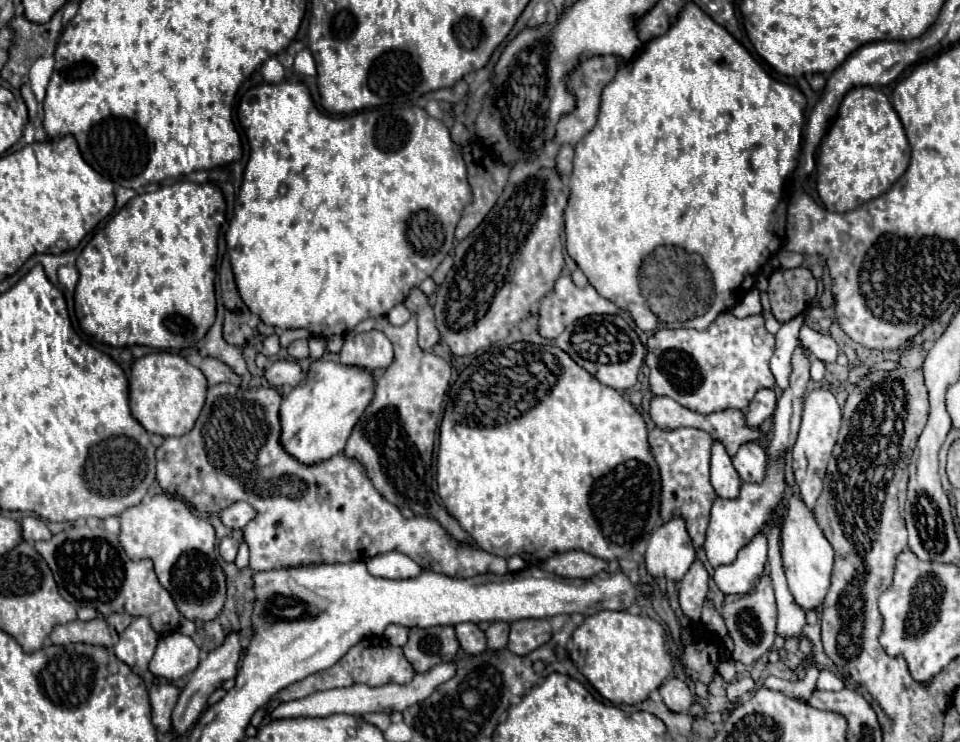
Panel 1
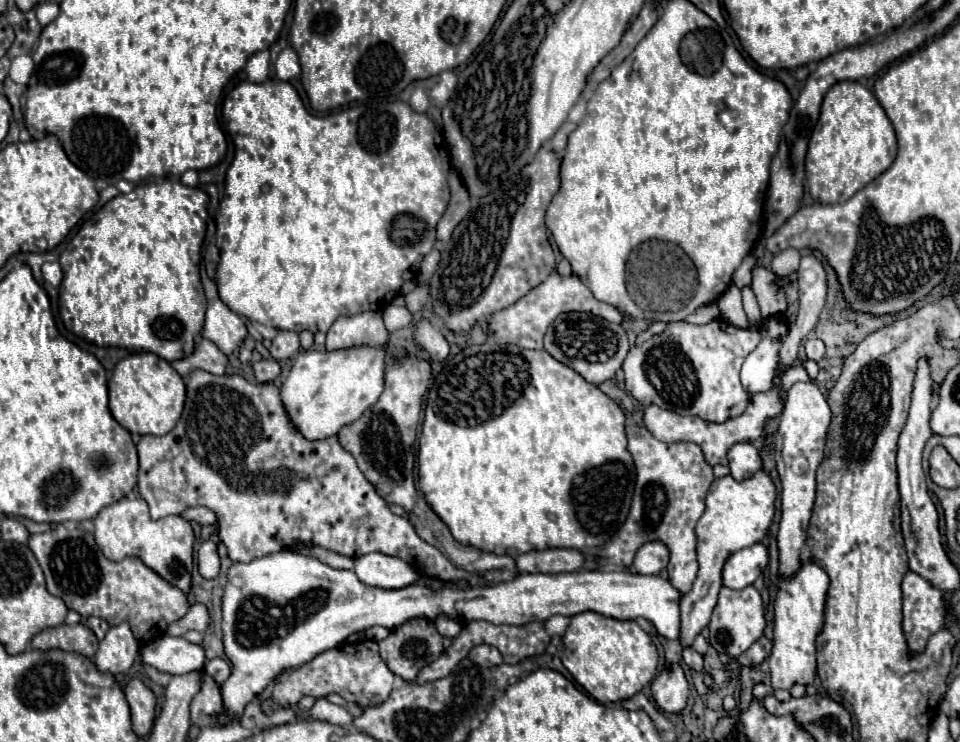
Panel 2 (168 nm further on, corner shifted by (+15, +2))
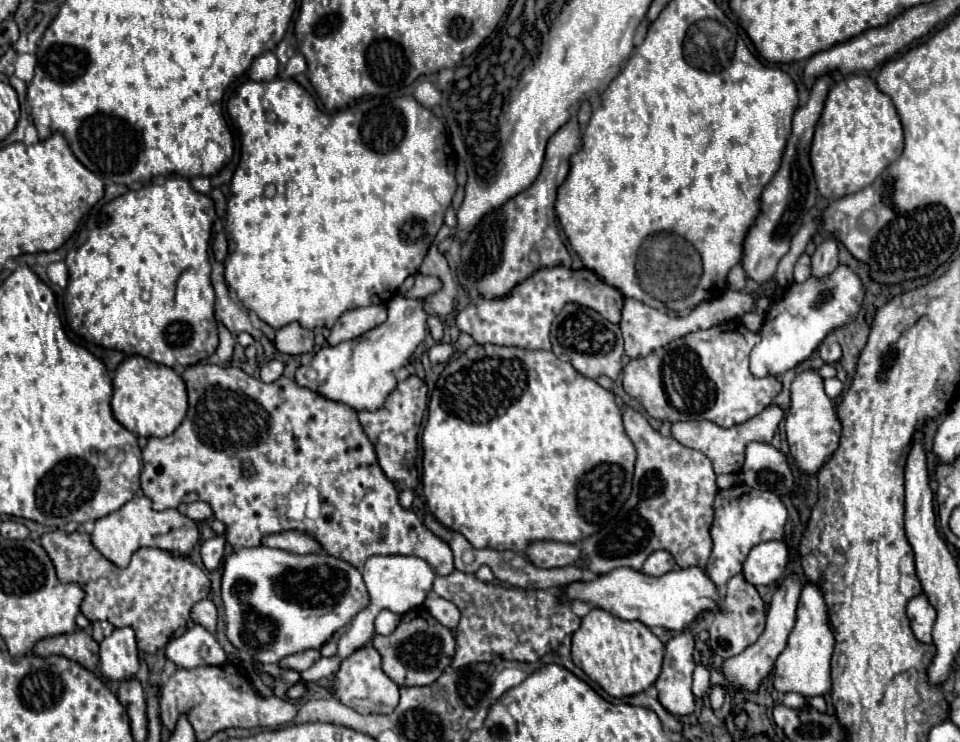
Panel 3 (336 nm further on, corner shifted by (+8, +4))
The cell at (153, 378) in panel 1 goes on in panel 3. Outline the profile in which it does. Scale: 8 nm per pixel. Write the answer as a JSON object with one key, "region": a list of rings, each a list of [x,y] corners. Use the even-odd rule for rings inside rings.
{"region":[[[127,357],[113,377],[111,409],[115,419],[133,435],[139,437],[167,437],[171,435],[187,413],[187,389],[183,379],[165,365],[143,357]]]}

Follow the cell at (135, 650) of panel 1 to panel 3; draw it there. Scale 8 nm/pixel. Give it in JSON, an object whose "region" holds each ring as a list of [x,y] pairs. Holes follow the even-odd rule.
{"region":[[[115,629],[109,637],[105,637],[99,649],[101,675],[107,681],[131,679],[139,671],[139,651],[135,645],[133,629]]]}

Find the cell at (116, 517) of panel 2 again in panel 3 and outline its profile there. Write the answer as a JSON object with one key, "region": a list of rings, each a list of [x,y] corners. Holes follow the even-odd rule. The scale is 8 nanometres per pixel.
{"region":[[[137,495],[131,501],[127,501],[119,511],[97,519],[95,529],[91,533],[91,543],[95,545],[95,549],[99,549],[99,553],[105,559],[119,567],[127,567],[131,555],[139,547],[157,547],[175,555],[189,555],[197,539],[199,531],[193,519],[181,515],[177,509],[153,511],[151,501],[145,495]]]}

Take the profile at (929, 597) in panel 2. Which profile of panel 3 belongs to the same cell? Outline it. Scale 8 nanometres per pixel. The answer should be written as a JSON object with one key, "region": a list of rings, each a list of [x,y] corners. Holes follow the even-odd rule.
{"region":[[[917,595],[907,605],[907,617],[911,621],[913,635],[921,643],[931,643],[931,629],[935,623],[935,609],[925,595]]]}

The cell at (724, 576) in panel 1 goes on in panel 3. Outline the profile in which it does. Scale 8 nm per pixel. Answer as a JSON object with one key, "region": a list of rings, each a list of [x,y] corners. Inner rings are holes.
{"region":[[[767,541],[751,549],[743,563],[743,573],[751,585],[769,585],[785,575],[787,563],[789,547],[783,541]]]}

